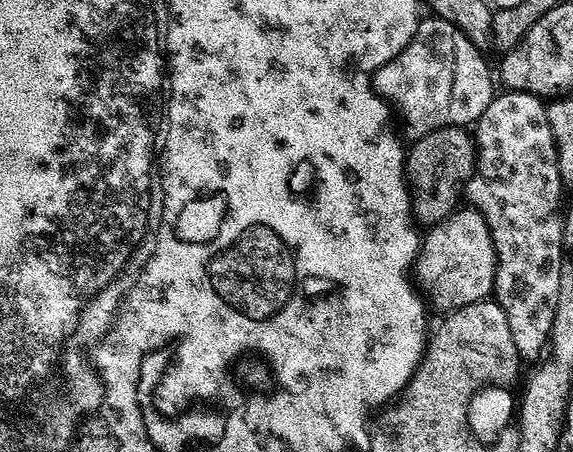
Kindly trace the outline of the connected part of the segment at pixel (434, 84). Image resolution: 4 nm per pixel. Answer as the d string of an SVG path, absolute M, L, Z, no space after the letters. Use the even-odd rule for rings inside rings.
M435 17L421 18L418 29L414 33L414 37L405 47L397 53L390 61L386 61L386 65L382 65L373 76L373 86L379 92L382 99L386 100L397 112L398 110L404 114L404 119L412 127L420 127L424 131L433 131L436 127L468 127L475 124L477 119L482 117L482 113L486 113L486 105L490 105L490 101L494 98L494 90L492 91L492 79L494 83L494 75L488 72L488 63L484 60L485 56L478 50L474 44L469 41L454 25L450 25L450 21L445 19L437 19Z

